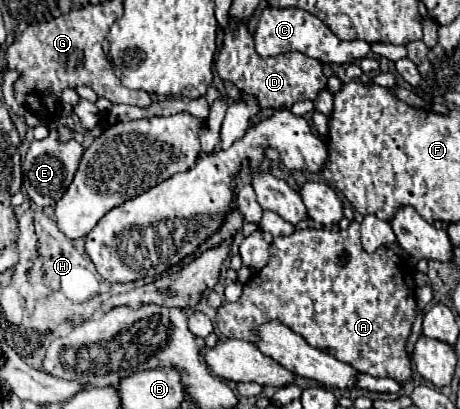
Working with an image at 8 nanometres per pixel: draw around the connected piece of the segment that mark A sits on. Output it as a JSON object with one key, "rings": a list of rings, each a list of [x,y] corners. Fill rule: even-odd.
{"rings":[[[351,221],[351,225],[341,231],[341,229],[303,229],[303,231],[295,231],[293,235],[289,237],[275,237],[273,243],[271,243],[271,261],[251,277],[249,283],[245,283],[243,287],[243,295],[237,303],[225,303],[217,309],[217,327],[219,331],[229,337],[229,339],[243,339],[243,341],[257,341],[257,329],[259,325],[265,325],[273,319],[281,321],[285,327],[289,327],[293,333],[301,335],[311,347],[317,347],[337,359],[341,359],[343,363],[349,363],[351,367],[355,367],[359,373],[367,373],[367,375],[373,375],[373,377],[391,377],[391,379],[397,379],[399,383],[405,383],[409,377],[411,377],[411,359],[405,351],[405,345],[409,341],[409,335],[411,335],[411,327],[413,327],[413,321],[417,317],[417,299],[415,299],[415,281],[413,281],[413,273],[409,271],[409,265],[397,257],[391,249],[387,247],[381,247],[377,249],[375,253],[367,253],[363,247],[361,247],[361,241],[359,241],[359,223],[357,221]],[[345,257],[345,263],[341,265],[339,259]]]}

